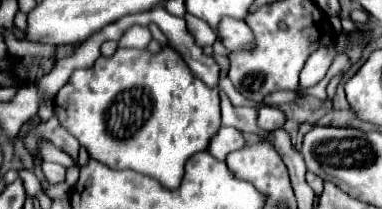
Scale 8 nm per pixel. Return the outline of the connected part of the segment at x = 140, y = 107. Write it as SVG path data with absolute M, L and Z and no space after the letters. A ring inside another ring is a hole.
M165 47L161 53L157 55L151 55L151 53L145 53L145 51L135 51L135 49L117 49L117 53L109 59L105 57L99 57L95 61L95 65L91 69L75 69L73 75L69 77L69 83L57 93L55 97L55 115L59 117L61 125L87 149L89 157L107 165L109 169L133 169L137 173L143 173L143 175L151 175L155 177L163 187L167 189L177 189L183 181L183 175L185 175L185 163L191 155L199 153L199 151L207 151L213 135L219 131L221 127L221 99L219 99L219 91L217 89L203 89L203 81L197 79L191 69L187 67L187 63L183 63L181 55L169 47Z

